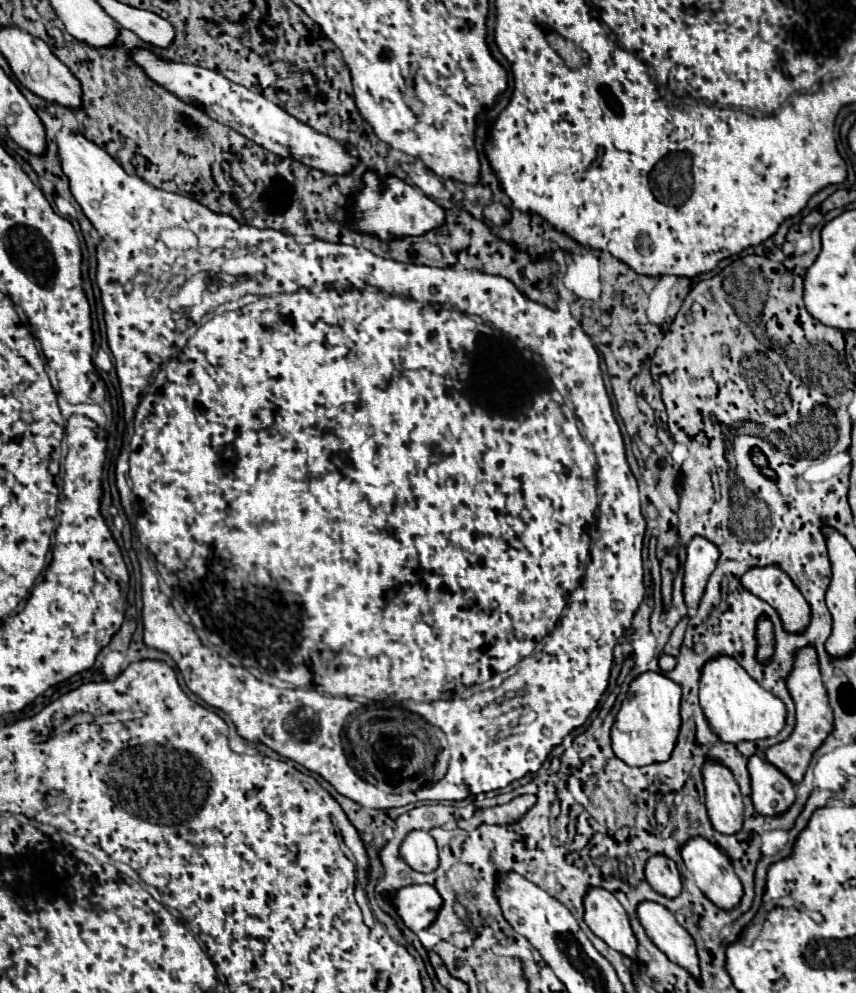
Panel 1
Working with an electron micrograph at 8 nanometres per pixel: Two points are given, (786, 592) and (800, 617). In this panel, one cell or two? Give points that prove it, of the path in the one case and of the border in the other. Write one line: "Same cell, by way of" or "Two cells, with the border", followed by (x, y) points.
Same cell, by way of (796, 603)

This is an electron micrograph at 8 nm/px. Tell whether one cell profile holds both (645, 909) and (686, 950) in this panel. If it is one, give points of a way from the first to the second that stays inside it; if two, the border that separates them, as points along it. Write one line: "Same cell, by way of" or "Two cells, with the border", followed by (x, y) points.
Same cell, by way of (675, 943)

